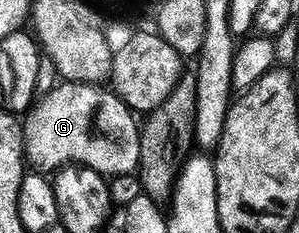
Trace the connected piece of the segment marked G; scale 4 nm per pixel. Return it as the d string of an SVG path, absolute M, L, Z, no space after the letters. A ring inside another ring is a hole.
M63 83L60 86L60 89L53 90L43 102L40 100L26 114L27 121L25 117L22 122L26 160L30 164L32 161L39 169L51 169L50 171L58 171L65 165L88 165L93 171L103 174L108 179L114 179L114 177L121 175L129 176L131 173L129 166L125 165L121 169L117 165L113 166L112 163L117 162L118 159L125 161L129 156L131 159L138 158L143 146L140 122L135 122L134 116L125 121L124 115L118 113L111 106L120 104L119 97L114 91L108 91L106 88L103 90L103 87L99 85L81 85L78 83Z

